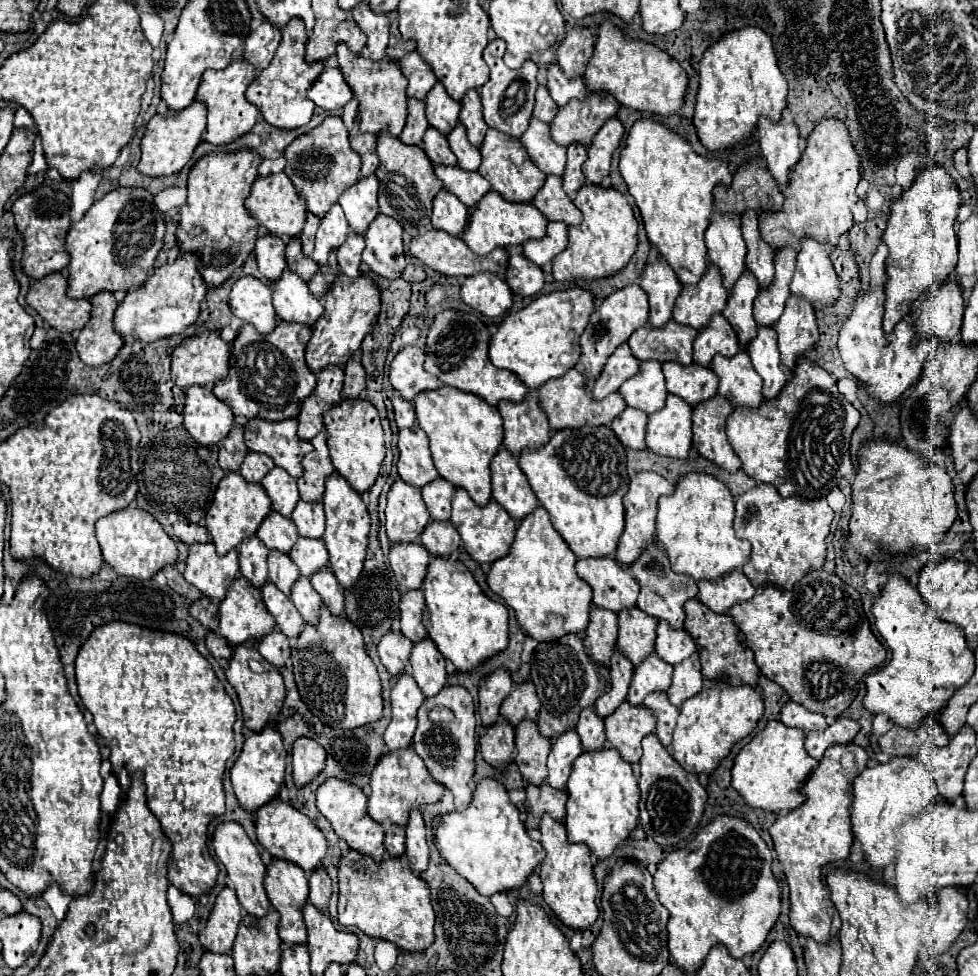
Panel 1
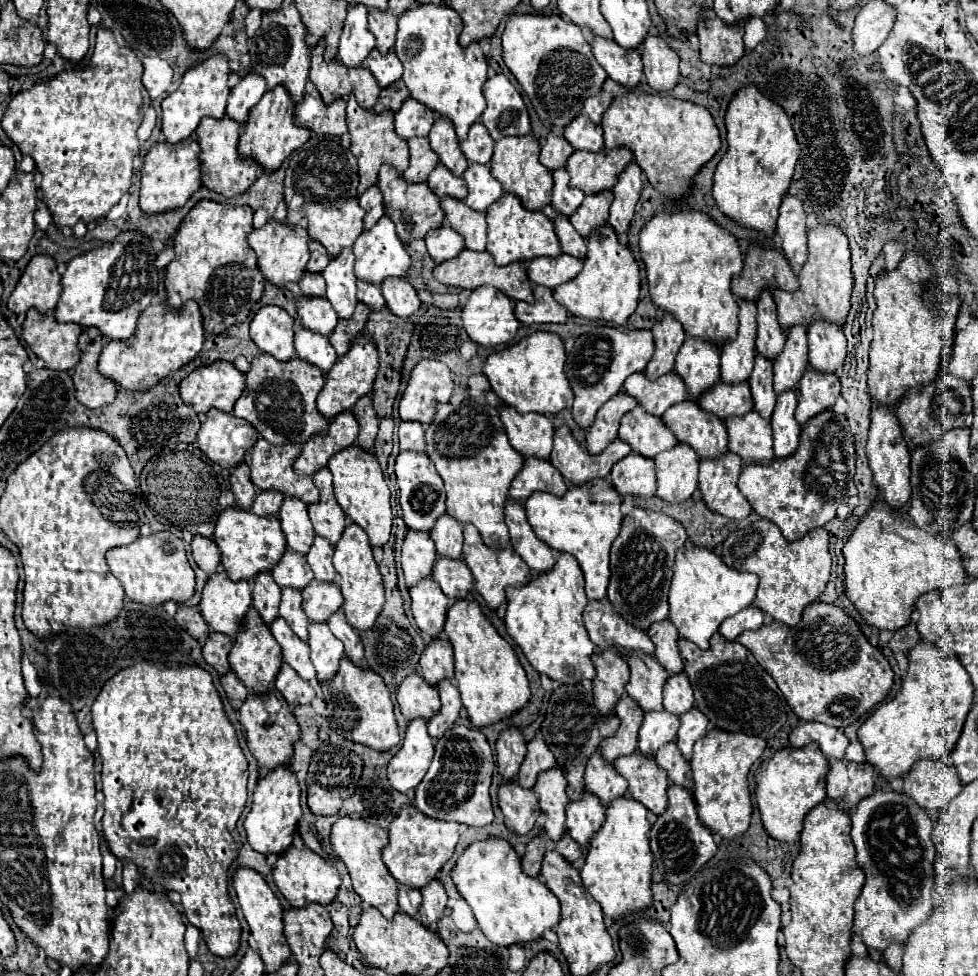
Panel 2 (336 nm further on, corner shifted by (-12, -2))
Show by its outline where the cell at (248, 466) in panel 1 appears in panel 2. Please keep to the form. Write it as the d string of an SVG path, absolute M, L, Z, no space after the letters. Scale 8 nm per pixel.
M260 490L260 492L256 494L252 512L258 514L258 516L278 514L282 500L284 500L284 494L278 494L278 490Z

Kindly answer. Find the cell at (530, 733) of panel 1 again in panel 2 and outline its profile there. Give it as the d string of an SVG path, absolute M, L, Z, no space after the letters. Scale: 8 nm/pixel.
M558 766L544 770L538 776L534 792L540 798L540 812L546 816L544 832L552 840L558 840L560 834L566 830L564 826L564 806L568 804L566 796L566 778Z

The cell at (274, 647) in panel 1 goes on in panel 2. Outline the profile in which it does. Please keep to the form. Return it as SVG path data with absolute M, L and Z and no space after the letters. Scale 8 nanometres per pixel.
M282 664L274 684L282 692L286 702L310 704L310 700L314 698L312 686L308 682L302 682L302 678L298 678L298 674L294 674L294 670L290 670L290 666L286 666L286 664Z

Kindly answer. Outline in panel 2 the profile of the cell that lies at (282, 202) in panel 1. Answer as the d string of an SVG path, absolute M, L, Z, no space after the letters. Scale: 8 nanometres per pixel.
M270 218L270 222L266 222L262 228L254 228L248 236L248 244L254 248L258 256L260 272L266 280L274 282L276 286L284 286L286 282L298 282L302 278L310 260L308 242L310 236L306 234L304 226L290 226L288 222L278 222L274 218Z

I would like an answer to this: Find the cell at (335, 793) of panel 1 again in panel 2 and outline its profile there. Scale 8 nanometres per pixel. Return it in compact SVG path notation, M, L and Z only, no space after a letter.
M340 816L336 824L332 824L330 830L330 842L336 852L336 856L348 866L352 888L360 894L360 898L378 908L384 918L392 920L392 916L398 912L398 882L390 878L390 870L386 870L386 864L382 862L380 848L388 842L388 832L380 826L368 824L364 818L350 818Z

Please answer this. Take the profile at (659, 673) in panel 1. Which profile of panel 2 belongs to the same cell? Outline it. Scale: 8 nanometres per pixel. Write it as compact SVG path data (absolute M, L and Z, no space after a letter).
M668 710L644 712L644 722L642 722L640 732L638 732L640 752L654 756L662 744L676 740L678 726L680 726L678 716L668 714Z

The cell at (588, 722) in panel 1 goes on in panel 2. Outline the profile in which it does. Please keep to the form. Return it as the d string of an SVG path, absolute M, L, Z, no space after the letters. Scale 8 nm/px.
M598 750L590 756L584 780L586 780L588 790L594 792L602 800L604 806L610 804L610 800L614 798L624 796L628 790L626 778L622 778L622 774L614 770L614 764L606 762L602 754L598 754Z

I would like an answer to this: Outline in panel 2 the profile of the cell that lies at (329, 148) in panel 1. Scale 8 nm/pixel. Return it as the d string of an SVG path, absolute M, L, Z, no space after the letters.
M310 138L302 148L294 150L288 158L286 178L284 178L284 200L288 204L288 222L298 224L302 218L306 220L306 228L312 240L318 240L330 256L336 256L342 248L352 246L358 234L364 230L362 222L366 216L366 210L358 206L358 162L350 148L346 148L338 138Z

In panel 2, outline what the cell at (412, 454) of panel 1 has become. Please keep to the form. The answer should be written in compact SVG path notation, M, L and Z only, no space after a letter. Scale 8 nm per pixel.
M404 450L396 458L396 480L400 488L400 506L402 506L402 518L408 528L412 530L424 530L430 532L438 516L446 512L446 492L442 478L438 478L438 472L434 470L434 464L430 458L426 458L426 452L414 452Z

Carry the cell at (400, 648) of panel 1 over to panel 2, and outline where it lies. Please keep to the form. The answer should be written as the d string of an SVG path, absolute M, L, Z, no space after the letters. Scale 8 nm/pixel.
M418 672L408 674L402 680L402 686L398 686L398 692L396 692L396 700L408 722L418 716L428 720L440 708L438 690L434 690L434 686L426 684L426 680Z

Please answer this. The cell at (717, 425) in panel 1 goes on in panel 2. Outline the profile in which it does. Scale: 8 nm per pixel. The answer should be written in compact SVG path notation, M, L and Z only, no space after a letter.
M728 450L722 458L706 458L700 462L700 492L710 510L740 520L750 512L750 502L740 494L736 480L740 474L742 458Z

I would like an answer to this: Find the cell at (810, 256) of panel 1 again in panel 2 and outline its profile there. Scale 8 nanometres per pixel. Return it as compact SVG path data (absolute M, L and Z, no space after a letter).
M824 318L812 320L808 328L808 360L820 372L840 372L846 358L846 336L842 326L826 322Z

